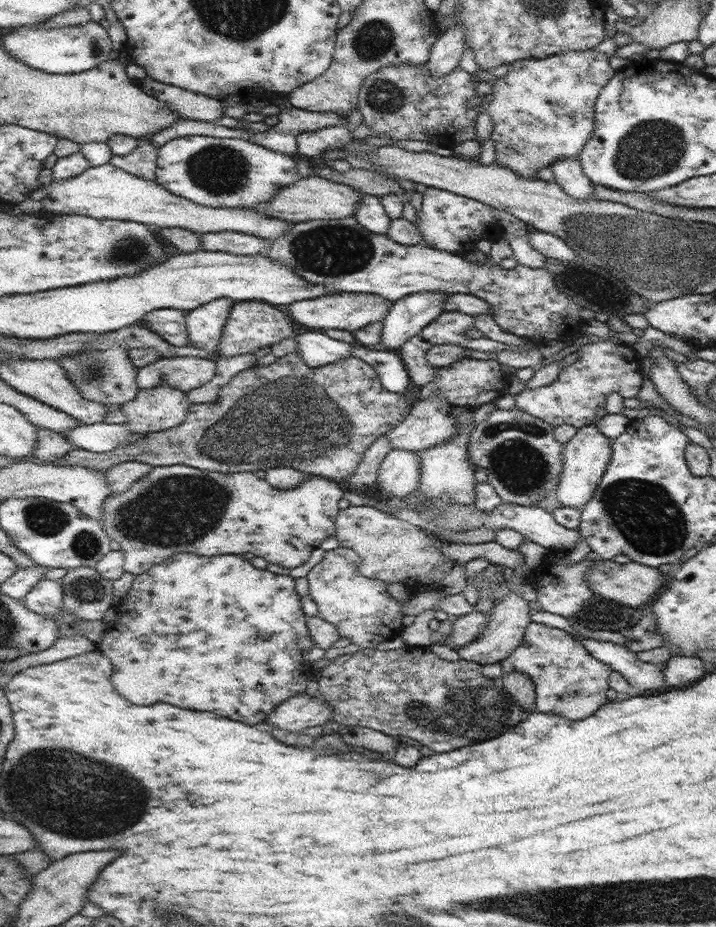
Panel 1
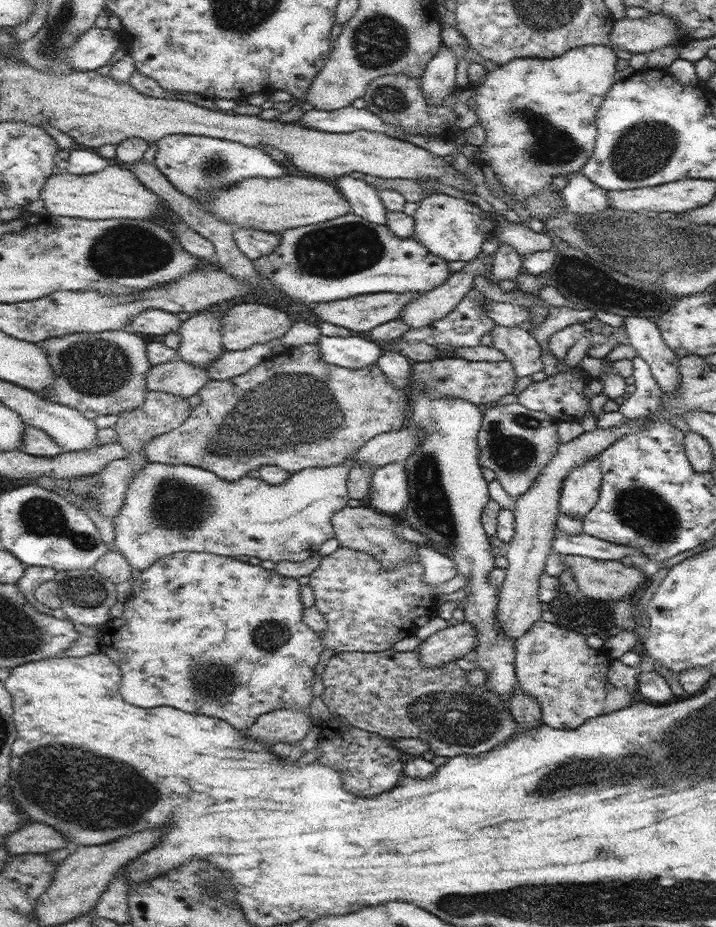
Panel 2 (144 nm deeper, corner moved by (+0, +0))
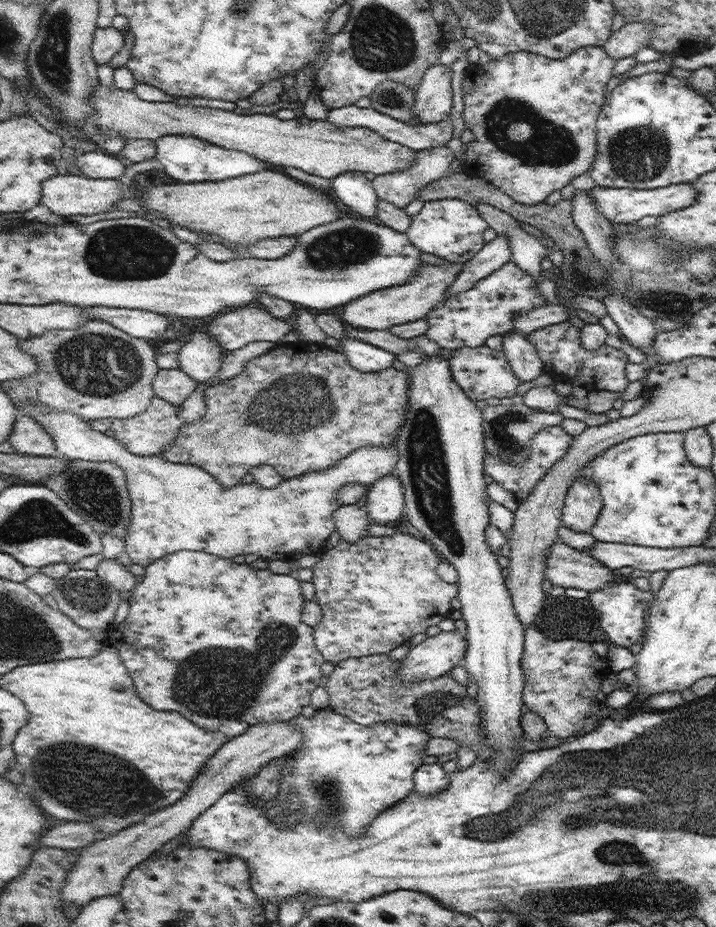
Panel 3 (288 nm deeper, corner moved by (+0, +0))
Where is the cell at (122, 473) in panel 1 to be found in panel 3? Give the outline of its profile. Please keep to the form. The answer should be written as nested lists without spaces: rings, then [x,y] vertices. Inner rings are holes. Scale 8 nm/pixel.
[[[71,460],[69,468],[57,476],[51,476],[45,482],[49,488],[59,492],[63,500],[81,516],[85,516],[87,522],[95,526],[95,530],[103,534],[113,534],[121,540],[125,540],[131,534],[133,524],[133,512],[135,504],[129,490],[129,478],[125,468],[121,468],[115,462],[89,462],[89,460]]]

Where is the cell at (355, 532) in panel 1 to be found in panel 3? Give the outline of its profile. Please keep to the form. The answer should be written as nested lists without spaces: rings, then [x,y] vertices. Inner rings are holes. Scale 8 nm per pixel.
[[[357,504],[339,506],[333,512],[333,522],[335,522],[335,530],[339,532],[341,540],[347,540],[351,544],[365,538],[365,530],[371,526],[367,510],[359,508]]]

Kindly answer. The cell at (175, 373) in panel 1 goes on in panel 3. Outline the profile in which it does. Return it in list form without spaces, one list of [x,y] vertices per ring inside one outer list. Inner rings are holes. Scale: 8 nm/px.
[[[179,368],[159,370],[159,376],[155,380],[157,396],[171,402],[177,408],[193,394],[195,388],[197,388],[197,382]]]

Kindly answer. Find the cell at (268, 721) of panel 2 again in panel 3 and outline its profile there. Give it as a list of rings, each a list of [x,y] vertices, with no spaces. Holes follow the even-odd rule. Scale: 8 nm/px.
[[[289,720],[289,722],[261,722],[261,724],[247,728],[243,734],[231,738],[229,742],[225,742],[219,748],[219,752],[215,752],[215,756],[211,756],[211,760],[207,760],[207,768],[203,768],[203,772],[199,772],[199,776],[195,776],[195,784],[191,784],[191,792],[187,792],[187,796],[183,796],[183,800],[171,804],[171,808],[163,808],[163,810],[147,816],[147,820],[143,820],[143,824],[135,824],[119,834],[107,836],[105,840],[99,840],[97,844],[81,850],[79,864],[73,868],[73,872],[69,876],[69,884],[63,890],[65,906],[79,904],[81,908],[87,908],[93,900],[99,900],[105,896],[119,896],[125,888],[127,876],[139,864],[149,860],[173,836],[181,836],[181,832],[187,830],[189,824],[205,808],[215,804],[217,798],[221,798],[235,784],[239,784],[239,782],[243,784],[243,780],[251,780],[251,776],[255,776],[261,766],[293,752],[299,746],[301,746],[301,732],[293,724],[293,720]]]

